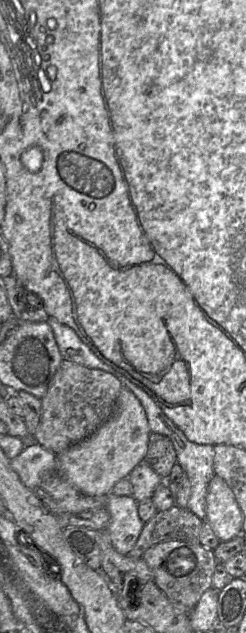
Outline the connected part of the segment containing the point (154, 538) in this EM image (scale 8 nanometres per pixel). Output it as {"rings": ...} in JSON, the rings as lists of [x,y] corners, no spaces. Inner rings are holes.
{"rings":[[[173,505],[168,510],[158,511],[143,525],[141,533],[126,556],[141,559],[151,546],[171,540],[199,543],[203,520],[187,508]]]}

